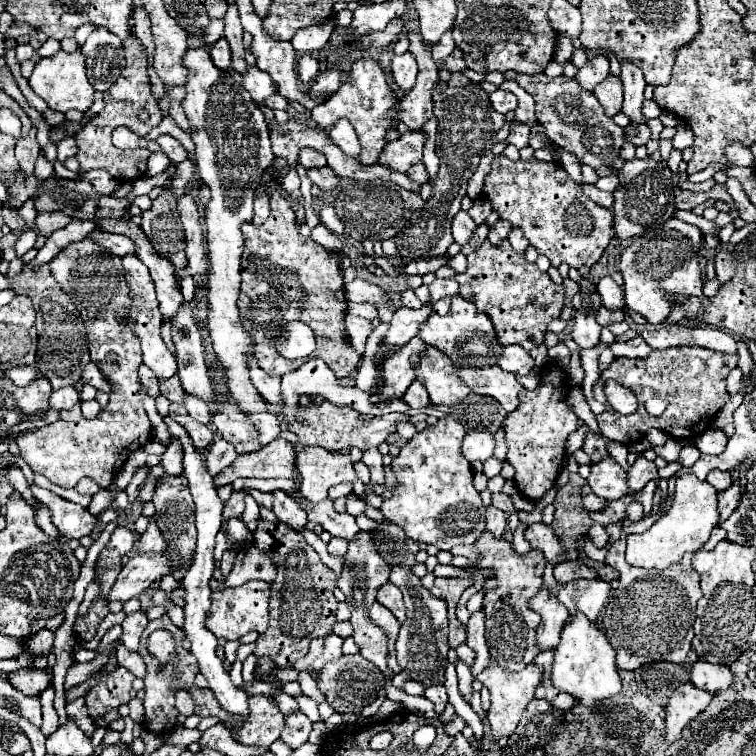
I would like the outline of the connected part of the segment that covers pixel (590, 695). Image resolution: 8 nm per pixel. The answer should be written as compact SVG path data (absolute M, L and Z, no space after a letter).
M570 615L560 631L560 641L554 647L552 685L560 691L568 691L580 703L590 707L596 707L610 695L618 695L622 689L616 669L616 651L608 637L598 629L596 623L586 619L586 615Z

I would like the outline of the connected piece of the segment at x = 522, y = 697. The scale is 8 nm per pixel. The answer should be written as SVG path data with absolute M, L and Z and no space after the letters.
M494 661L480 673L480 681L482 685L490 691L490 711L488 711L488 721L490 721L490 735L494 741L502 739L502 737L510 737L526 709L526 705L534 699L534 689L540 683L540 671L536 667L536 663L526 665L522 671L512 673L502 669L500 665L496 665Z

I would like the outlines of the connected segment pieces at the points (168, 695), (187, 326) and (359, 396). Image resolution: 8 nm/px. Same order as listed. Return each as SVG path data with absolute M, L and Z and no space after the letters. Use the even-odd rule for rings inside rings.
M163 615L159 619L148 623L140 641L138 653L142 655L142 659L144 659L146 667L148 667L148 673L146 673L146 677L144 677L144 683L146 683L146 687L144 687L144 693L146 693L146 695L144 695L144 709L146 709L146 713L144 713L144 715L146 715L144 725L146 725L148 731L152 731L152 733L156 733L156 735L166 735L166 733L170 733L170 731L174 729L176 717L178 717L178 709L174 707L174 695L176 695L180 689L188 689L188 687L194 683L194 679L196 679L196 675L198 675L199 672L197 659L190 651L182 647L181 640L183 640L185 636L183 632L182 629L176 627L170 621L167 615ZM163 628L172 633L176 641L176 653L178 655L178 657L174 657L174 659L168 661L168 663L160 663L156 657L152 657L152 655L148 653L148 637L150 633Z
M184 303L184 307L172 319L172 339L178 353L178 377L184 391L206 403L216 403L218 395L214 393L208 369L204 365L202 333L192 319L190 303Z
M308 359L300 369L292 371L290 375L284 375L282 377L282 399L286 405L294 407L300 399L300 395L322 395L328 403L332 405L338 405L338 407L350 407L358 413L372 413L372 415L382 415L386 413L382 407L370 403L370 393L364 393L356 387L344 387L342 383L338 383L338 379L334 377L334 373L330 371L330 367L322 361L322 359Z

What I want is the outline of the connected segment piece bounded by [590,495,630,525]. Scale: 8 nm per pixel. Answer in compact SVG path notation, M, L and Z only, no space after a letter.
M624 495L618 501L610 501L602 511L590 513L590 517L592 517L592 521L596 521L600 525L610 525L610 523L616 523L616 521L624 519L628 505L630 505L630 497Z

